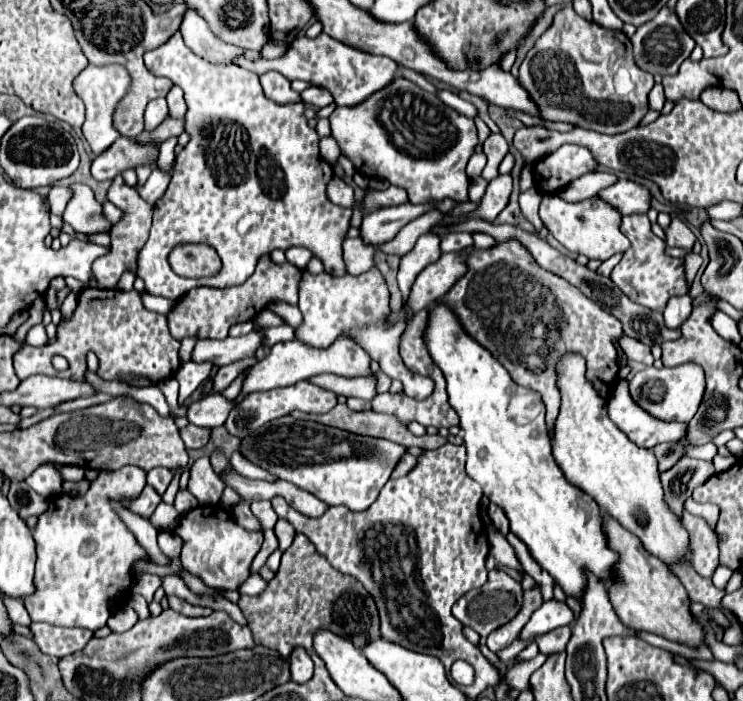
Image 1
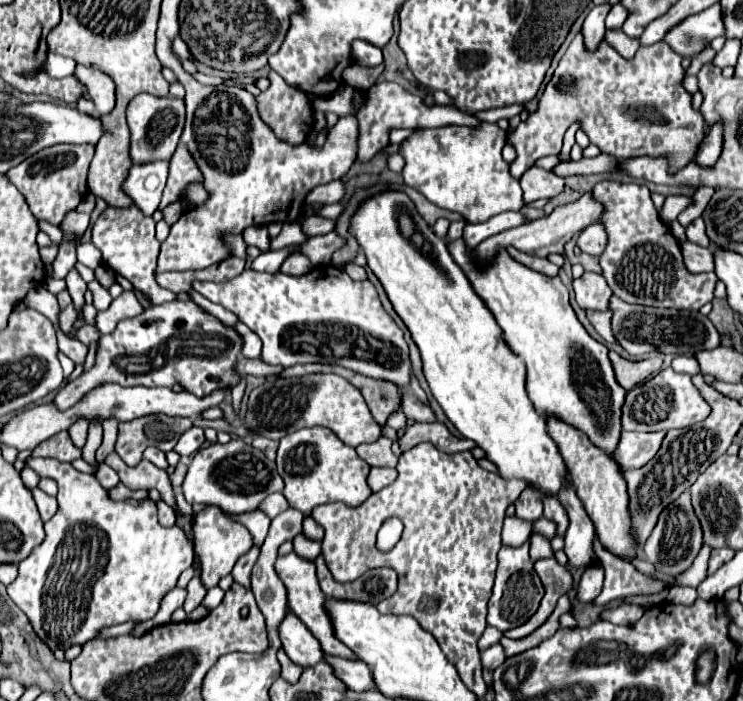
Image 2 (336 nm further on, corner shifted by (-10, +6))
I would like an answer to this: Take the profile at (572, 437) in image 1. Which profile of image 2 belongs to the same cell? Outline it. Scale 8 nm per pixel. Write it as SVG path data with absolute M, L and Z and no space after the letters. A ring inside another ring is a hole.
M464 240L452 242L448 250L470 278L476 294L494 314L508 346L524 358L528 370L526 390L536 412L560 418L562 422L574 426L584 432L594 446L614 458L622 428L620 418L626 390L622 390L614 378L608 348L596 342L576 318L562 280L558 276L546 278L540 272L528 270L512 260L506 250L500 250L492 266L486 270L478 270L474 266L470 248ZM580 360L584 364L578 364Z

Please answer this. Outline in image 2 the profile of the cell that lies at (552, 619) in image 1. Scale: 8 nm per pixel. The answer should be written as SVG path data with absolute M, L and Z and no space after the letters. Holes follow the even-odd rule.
M594 564L594 566L588 566L576 586L576 600L578 602L592 602L600 590L602 590L602 566Z

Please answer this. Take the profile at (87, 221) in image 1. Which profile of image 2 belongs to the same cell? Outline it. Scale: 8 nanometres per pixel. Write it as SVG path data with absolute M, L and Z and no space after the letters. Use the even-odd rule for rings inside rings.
M136 204L128 206L126 210L108 206L92 226L92 242L102 252L102 260L106 266L128 278L132 286L148 294L154 304L166 304L172 302L176 294L170 290L162 290L154 280L156 258L160 252L160 242L154 236L154 226L156 226L154 218L142 214L142 210L138 210Z

